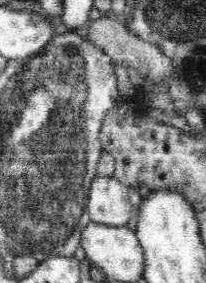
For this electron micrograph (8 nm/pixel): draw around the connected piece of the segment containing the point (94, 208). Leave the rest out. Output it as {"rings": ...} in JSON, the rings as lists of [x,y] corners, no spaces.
{"rings":[[[115,176],[93,178],[86,207],[91,221],[99,225],[125,227],[133,213],[128,187]]]}

